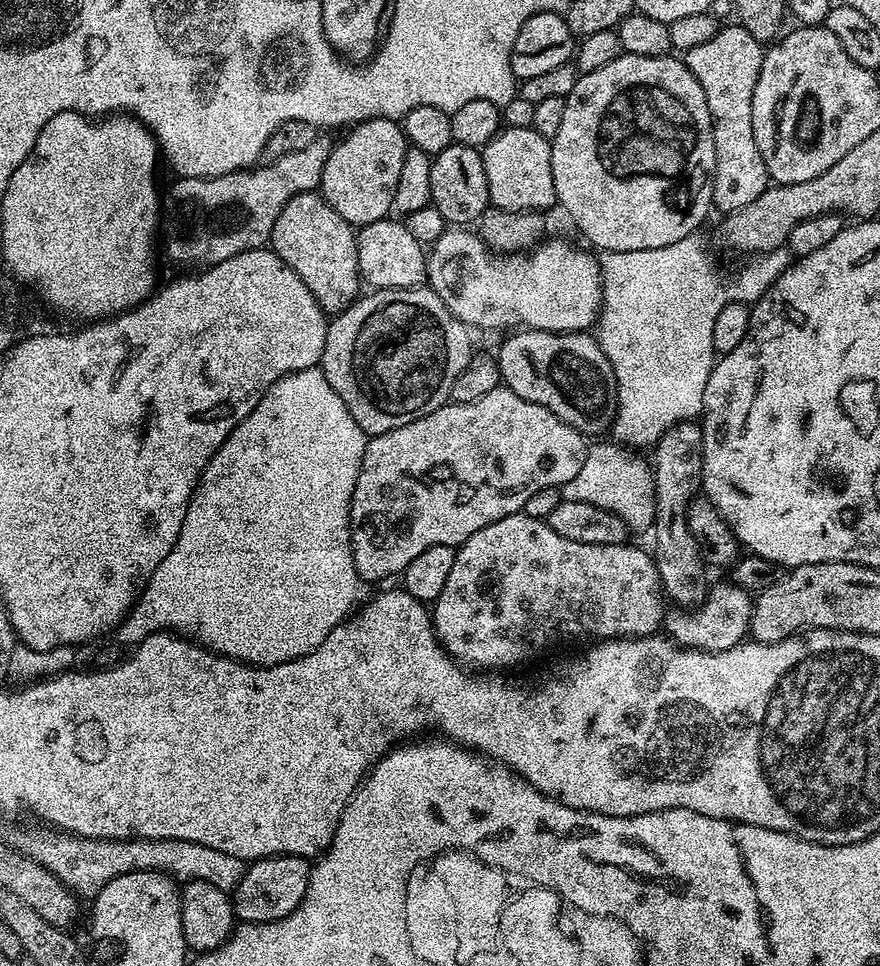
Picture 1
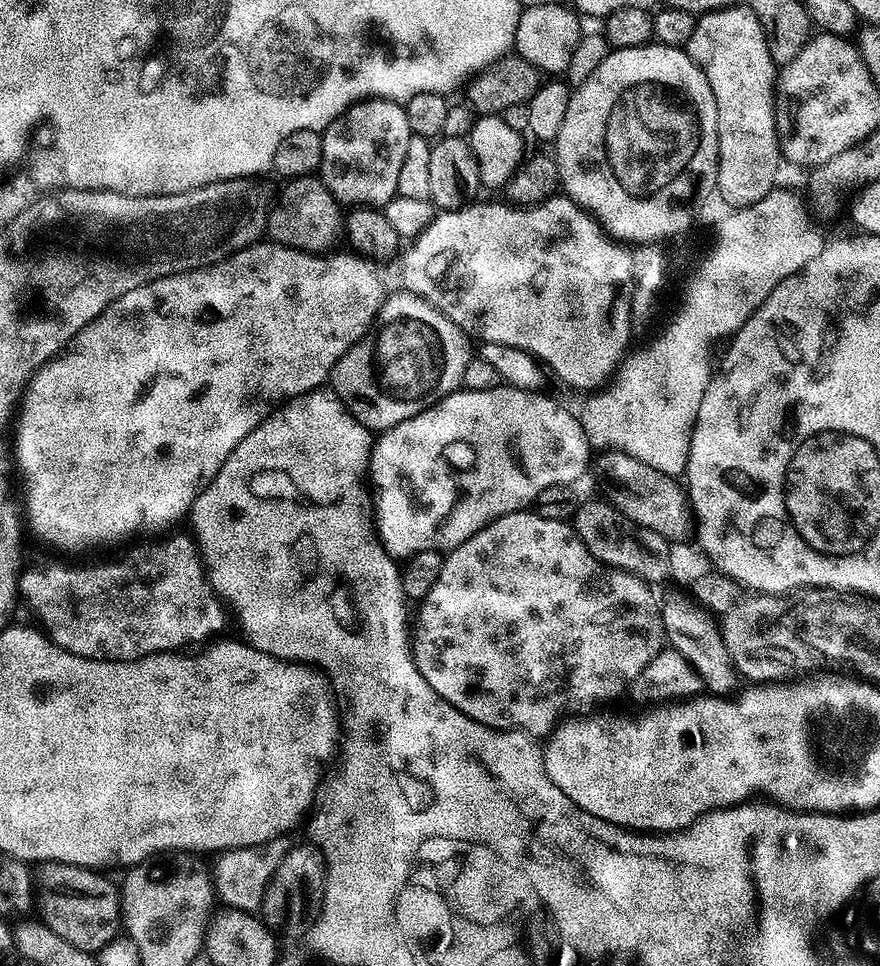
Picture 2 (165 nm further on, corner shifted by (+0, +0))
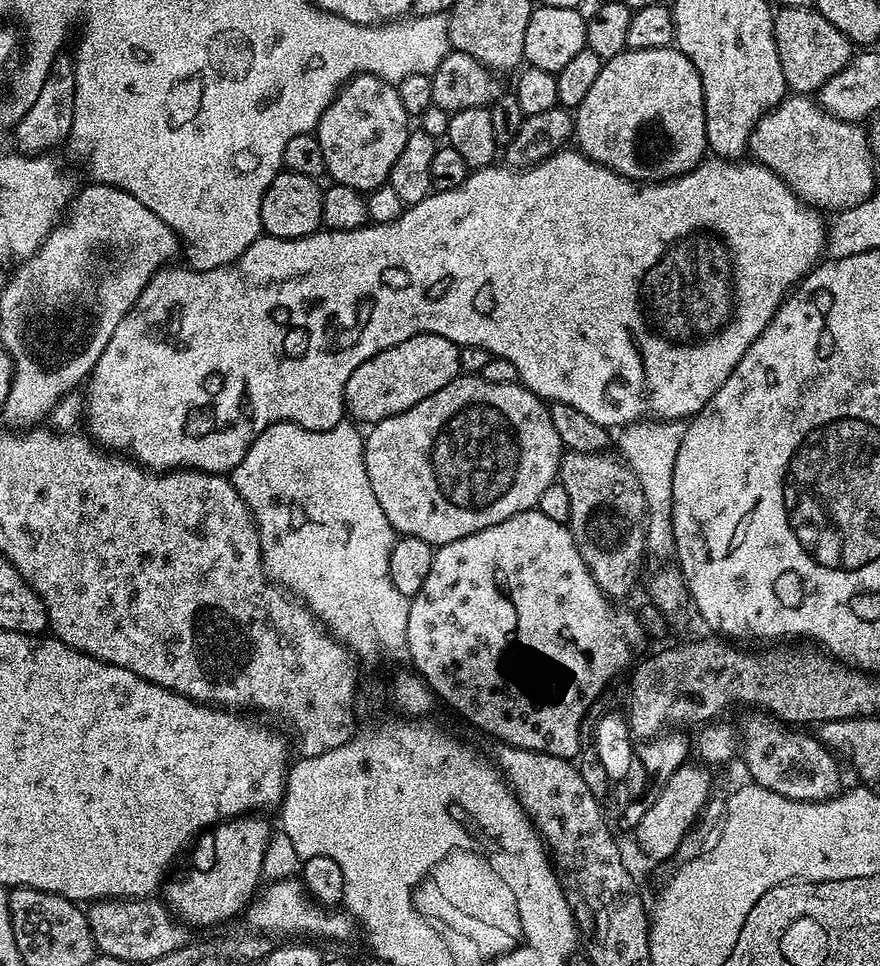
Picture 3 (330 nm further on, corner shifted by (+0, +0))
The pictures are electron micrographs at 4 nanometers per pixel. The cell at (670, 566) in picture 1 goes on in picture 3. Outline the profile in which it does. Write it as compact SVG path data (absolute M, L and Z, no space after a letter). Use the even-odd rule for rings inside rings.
M763 710L749 713L738 725L738 756L744 759L751 783L798 802L818 802L840 795L842 785L837 757L815 735L807 736L804 733L807 731L797 730Z

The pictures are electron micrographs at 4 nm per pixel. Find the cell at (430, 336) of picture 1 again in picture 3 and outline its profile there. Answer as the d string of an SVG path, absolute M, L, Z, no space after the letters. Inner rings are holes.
M424 332L362 362L362 366L350 374L350 382L346 382L344 406L349 417L365 420L365 425L371 426L379 420L410 410L410 406L418 406L422 398L430 398L430 394L442 390L442 386L459 375L460 348L446 338Z

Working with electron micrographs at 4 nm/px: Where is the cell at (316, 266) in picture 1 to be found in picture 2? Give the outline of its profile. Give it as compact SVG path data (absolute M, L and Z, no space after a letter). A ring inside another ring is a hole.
M315 175L297 176L285 184L288 185L281 190L280 197L269 207L267 235L275 243L302 248L305 252L320 254L331 249L335 245L332 243L341 239L344 226L340 201L334 199L323 180Z

